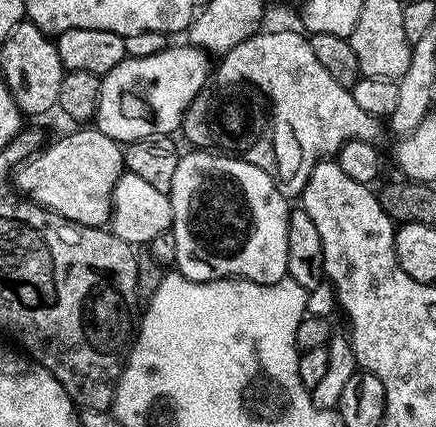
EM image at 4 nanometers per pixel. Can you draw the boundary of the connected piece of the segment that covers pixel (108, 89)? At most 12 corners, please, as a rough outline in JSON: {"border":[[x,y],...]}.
{"border":[[200,47],[126,58],[95,126],[122,145],[169,137],[211,79]]}

